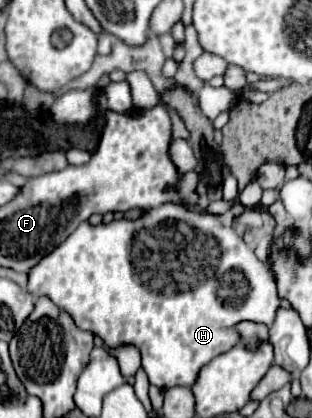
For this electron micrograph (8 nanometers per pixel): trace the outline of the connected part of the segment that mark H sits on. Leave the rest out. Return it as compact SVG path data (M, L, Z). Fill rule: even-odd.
M164 203L138 219L114 219L100 225L84 221L60 247L50 251L32 271L28 271L26 289L34 297L46 295L52 299L52 303L72 315L76 327L102 337L106 345L136 345L142 353L142 369L152 385L160 389L176 385L192 387L204 363L240 345L240 333L236 331L238 323L252 321L270 327L280 305L276 281L268 265L244 243L232 219L234 215L230 211L224 215L200 215L182 205Z

